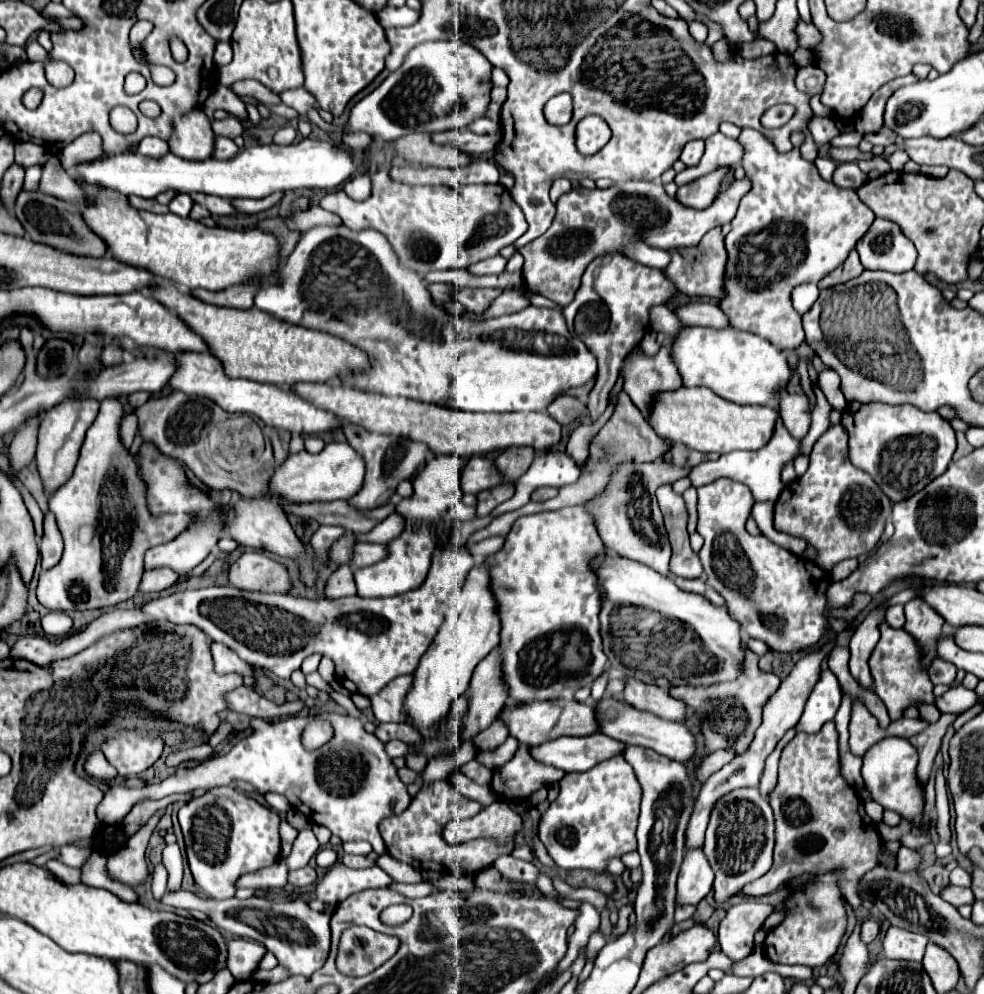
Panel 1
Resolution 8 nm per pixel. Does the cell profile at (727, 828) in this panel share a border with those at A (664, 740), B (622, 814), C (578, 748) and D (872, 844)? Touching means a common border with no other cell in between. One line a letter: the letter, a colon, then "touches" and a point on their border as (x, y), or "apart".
A: apart
B: apart
C: apart
D: touches (773, 847)

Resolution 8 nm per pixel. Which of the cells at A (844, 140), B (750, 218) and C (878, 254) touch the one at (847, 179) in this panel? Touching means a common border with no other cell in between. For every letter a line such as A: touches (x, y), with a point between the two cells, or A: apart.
A: apart
B: touches (841, 187)
C: apart

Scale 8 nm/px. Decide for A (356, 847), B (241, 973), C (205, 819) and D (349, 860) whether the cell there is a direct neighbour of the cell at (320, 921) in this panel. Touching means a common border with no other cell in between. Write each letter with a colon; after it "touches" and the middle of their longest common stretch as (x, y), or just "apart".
A: apart
B: touches (251, 939)
C: touches (214, 898)
D: apart

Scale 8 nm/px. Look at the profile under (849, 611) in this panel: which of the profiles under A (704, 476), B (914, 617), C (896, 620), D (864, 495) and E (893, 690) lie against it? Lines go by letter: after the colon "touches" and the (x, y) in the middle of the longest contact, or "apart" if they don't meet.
A: touches (732, 479)
B: apart
C: apart
D: touches (822, 567)
E: apart

